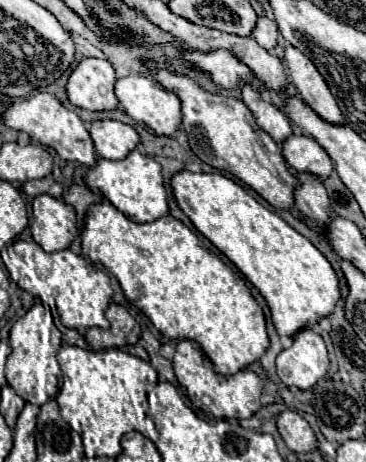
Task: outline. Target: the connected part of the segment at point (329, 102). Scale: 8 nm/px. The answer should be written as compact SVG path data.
M293 45L285 47L283 53L285 53L287 75L291 77L303 101L313 111L317 111L317 115L323 117L325 121L343 123L343 115L335 103L335 97L325 85L325 79L321 77L321 73L317 73L317 67L313 65L313 61L309 61L309 57L305 57L305 53L301 53Z

